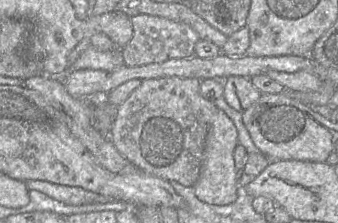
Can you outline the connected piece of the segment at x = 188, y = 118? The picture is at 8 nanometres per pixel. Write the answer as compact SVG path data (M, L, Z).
M162 77L143 80L140 87L133 91L133 93L128 97L128 99L118 107L118 114L114 121L109 138L111 139L119 153L136 168L144 171L145 173L167 181L177 181L183 186L194 186L200 176L208 130L210 128L213 118L218 111L218 108L214 104L214 102L205 99L200 94L200 83L201 80L196 78L179 77Z

